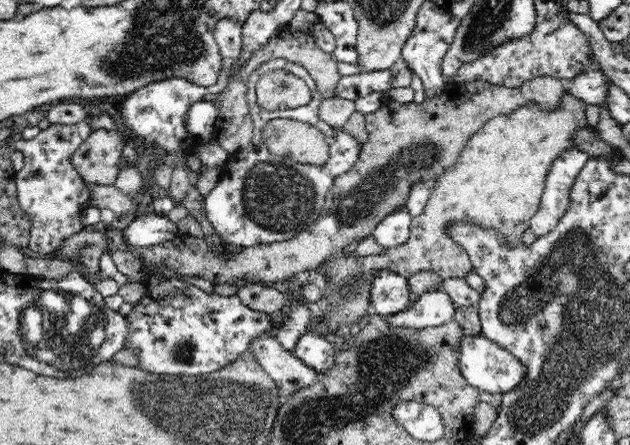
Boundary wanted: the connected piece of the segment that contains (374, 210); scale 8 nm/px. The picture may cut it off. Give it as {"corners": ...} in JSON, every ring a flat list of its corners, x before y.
{"corners":[[540,76,532,78,528,82,521,83,520,87,497,86,490,82,476,80,474,82,453,82,448,87,431,98,425,98,422,103,411,101,410,103,398,103,387,100,380,109,365,115,365,128,368,132,366,143,361,144,360,156,353,169,347,173,339,174,330,191,328,200,323,209,322,217,316,221,314,229,309,232,301,232,293,239,283,242,268,243,259,246,242,248,238,252,234,250,234,257,218,259,212,251,212,247,203,239,190,237,185,232,180,232,175,239,158,243,150,247,140,247,135,254,138,259,145,259,147,264,167,265,172,271,180,275,198,275,214,284,238,285,238,281,254,282,282,282,292,283,293,277,300,271,308,271,320,267,328,255,342,251,350,245,354,239,366,239,374,229,385,219,387,215,398,208,407,206,412,187,417,184,433,184,440,175,457,163,461,151,468,139,472,137,489,119,500,114,512,113,520,106,528,104,540,104,544,110,558,110,560,100,566,91,567,83,552,76]]}

